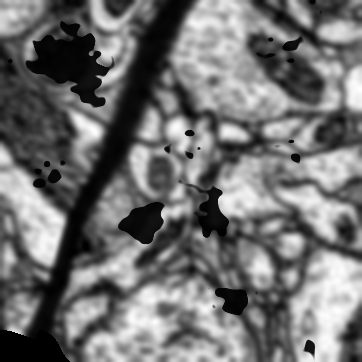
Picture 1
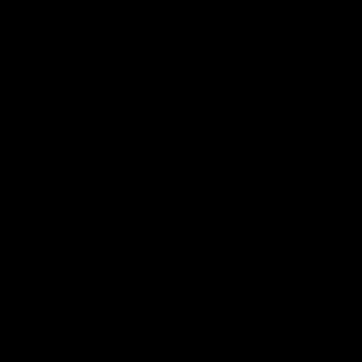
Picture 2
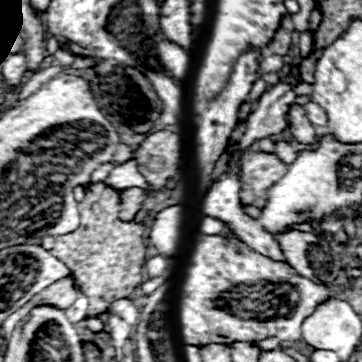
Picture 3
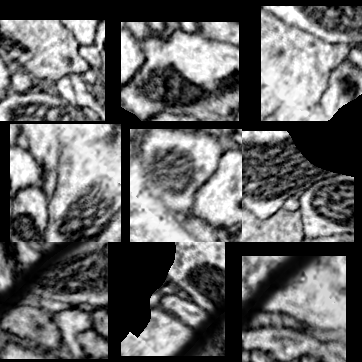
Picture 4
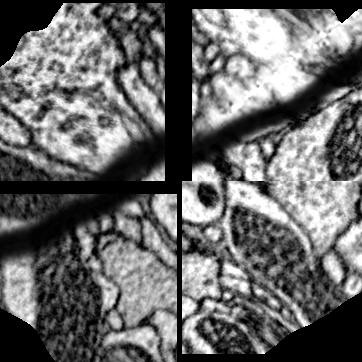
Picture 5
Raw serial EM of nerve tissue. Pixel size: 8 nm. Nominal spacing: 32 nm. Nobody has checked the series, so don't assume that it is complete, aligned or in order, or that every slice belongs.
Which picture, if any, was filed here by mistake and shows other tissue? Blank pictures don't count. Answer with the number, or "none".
none

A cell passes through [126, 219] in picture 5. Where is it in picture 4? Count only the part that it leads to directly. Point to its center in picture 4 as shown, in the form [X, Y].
[95, 346]

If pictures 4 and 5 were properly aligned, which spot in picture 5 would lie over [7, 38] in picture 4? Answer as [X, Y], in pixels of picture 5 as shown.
[162, 250]

